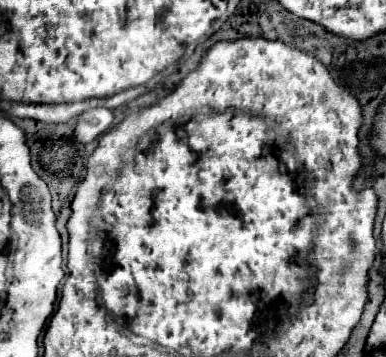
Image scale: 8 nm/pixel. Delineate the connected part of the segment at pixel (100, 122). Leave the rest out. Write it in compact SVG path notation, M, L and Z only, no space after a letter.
M93 108L77 118L75 138L77 142L91 144L93 140L99 140L105 132L109 132L115 124L115 114L109 108Z

